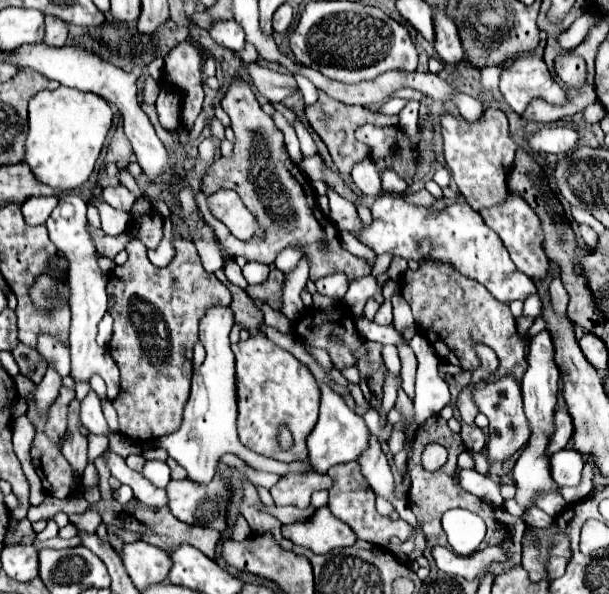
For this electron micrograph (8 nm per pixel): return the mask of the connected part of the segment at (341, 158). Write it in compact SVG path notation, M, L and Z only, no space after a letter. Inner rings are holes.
M319 92L319 100L315 102L315 106L305 108L305 116L307 116L309 124L313 126L313 130L327 144L329 154L331 154L331 158L337 164L341 174L351 174L353 166L369 156L369 154L359 154L359 142L355 140L355 130L359 126L363 126L363 124L397 126L399 124L399 116L385 116L381 112L373 112L369 108L363 108L363 106L347 106L347 104L341 104L341 102L333 100L333 98L329 98L325 92Z

